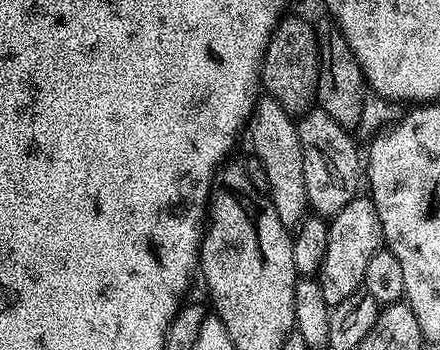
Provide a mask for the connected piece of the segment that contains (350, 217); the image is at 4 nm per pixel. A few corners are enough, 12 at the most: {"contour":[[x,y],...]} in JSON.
{"contour":[[374,200],[329,220],[320,268],[327,302],[359,294],[383,246]]}

